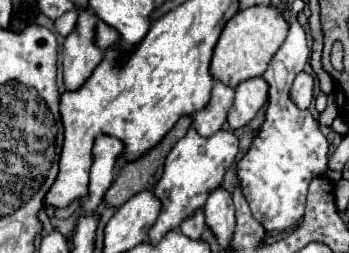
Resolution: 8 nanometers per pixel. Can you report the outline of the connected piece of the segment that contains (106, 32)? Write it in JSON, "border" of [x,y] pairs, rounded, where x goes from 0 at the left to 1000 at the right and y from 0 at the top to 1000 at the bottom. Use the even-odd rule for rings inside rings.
{"border":[[[298,83],[275,91],[275,178],[298,202],[304,186],[327,178],[344,154],[344,130],[332,115],[321,115],[315,99],[304,99]]]}

